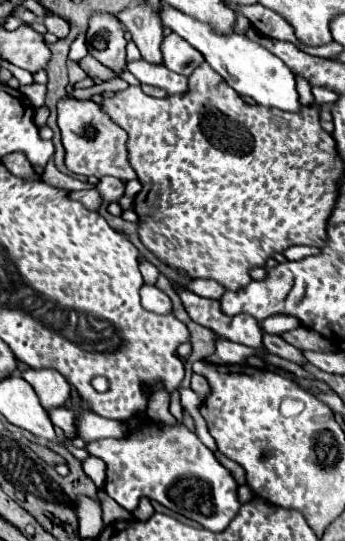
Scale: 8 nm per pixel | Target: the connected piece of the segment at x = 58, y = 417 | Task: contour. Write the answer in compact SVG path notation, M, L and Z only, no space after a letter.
M67 401L65 407L61 407L61 409L49 411L49 415L51 415L51 421L53 421L57 427L61 427L69 439L73 439L73 437L77 435L75 423L73 423L73 403L71 403L71 401Z

